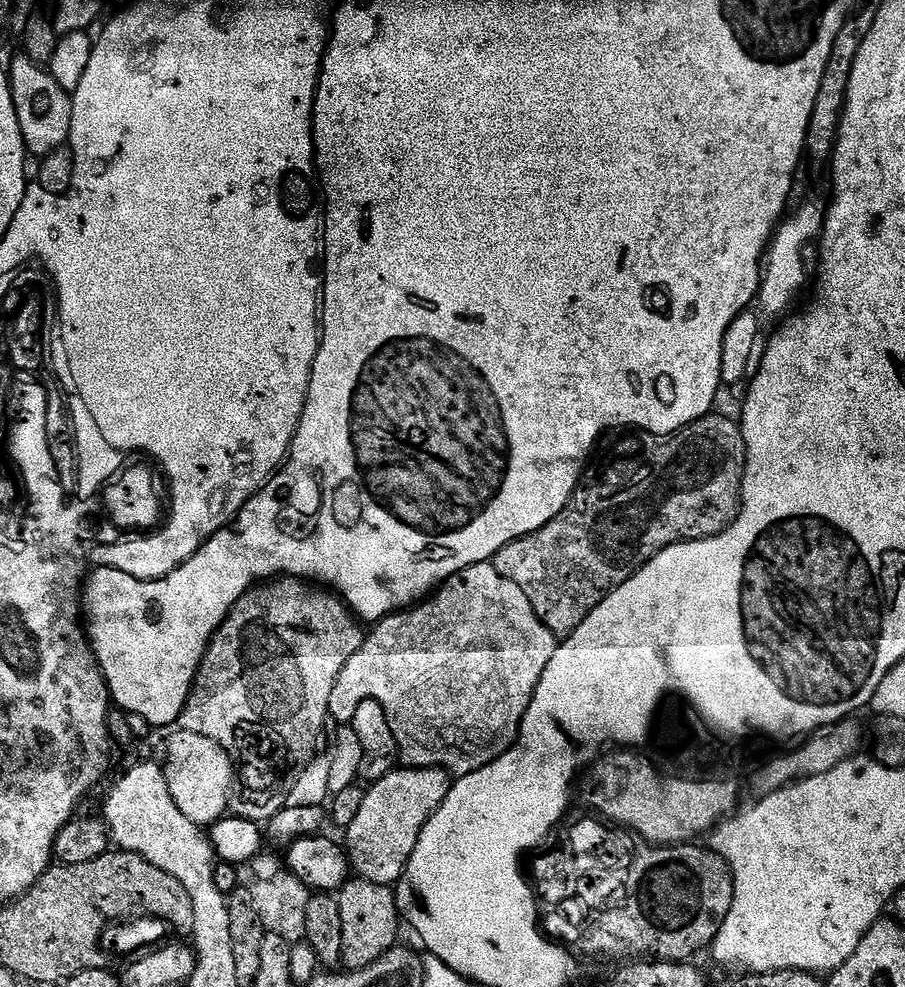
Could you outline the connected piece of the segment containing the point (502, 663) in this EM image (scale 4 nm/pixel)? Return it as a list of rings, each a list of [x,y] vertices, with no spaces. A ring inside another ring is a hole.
[[[491,562],[475,564],[454,574],[427,598],[407,610],[394,612],[391,616],[384,617],[373,628],[376,629],[365,635],[364,644],[358,650],[358,654],[354,654],[354,658],[350,658],[346,666],[342,666],[342,674],[338,674],[338,682],[334,682],[334,691],[330,693],[330,706],[328,707],[329,717],[337,725],[351,725],[354,710],[358,710],[362,702],[376,700],[378,706],[386,710],[386,722],[390,722],[390,730],[394,730],[398,760],[403,767],[442,768],[445,772],[455,774],[457,777],[482,770],[487,764],[494,762],[508,751],[510,737],[519,729],[520,723],[524,720],[526,710],[534,698],[534,690],[542,678],[542,670],[550,666],[550,658],[554,658],[558,647],[558,637],[540,621],[538,614],[534,614],[534,606],[530,598],[526,598],[526,594],[522,594],[519,586],[514,586],[510,578],[502,578]]]

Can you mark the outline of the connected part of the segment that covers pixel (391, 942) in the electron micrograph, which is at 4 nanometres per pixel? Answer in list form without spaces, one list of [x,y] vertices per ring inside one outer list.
[[[359,878],[349,879],[338,893],[342,910],[343,967],[348,970],[365,968],[397,947],[396,935],[402,928],[402,913],[396,905],[396,893],[387,884],[375,884]]]

